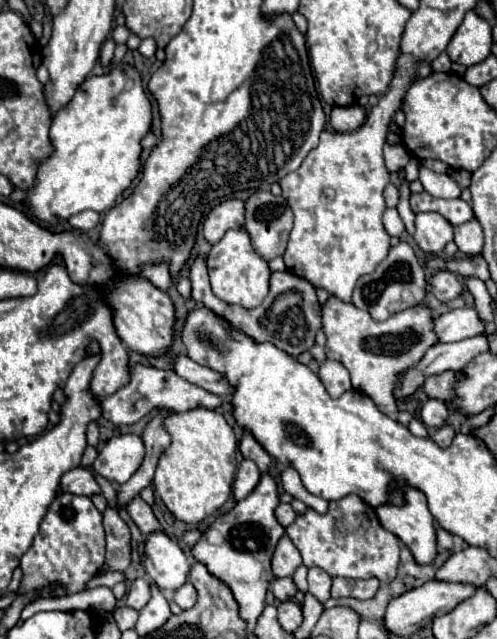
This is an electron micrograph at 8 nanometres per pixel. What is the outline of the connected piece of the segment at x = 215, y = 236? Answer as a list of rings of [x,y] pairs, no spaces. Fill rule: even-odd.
[[[229,198],[221,204],[217,204],[203,220],[203,236],[209,244],[215,244],[221,240],[221,236],[235,228],[241,230],[245,226],[245,202],[237,198]]]

